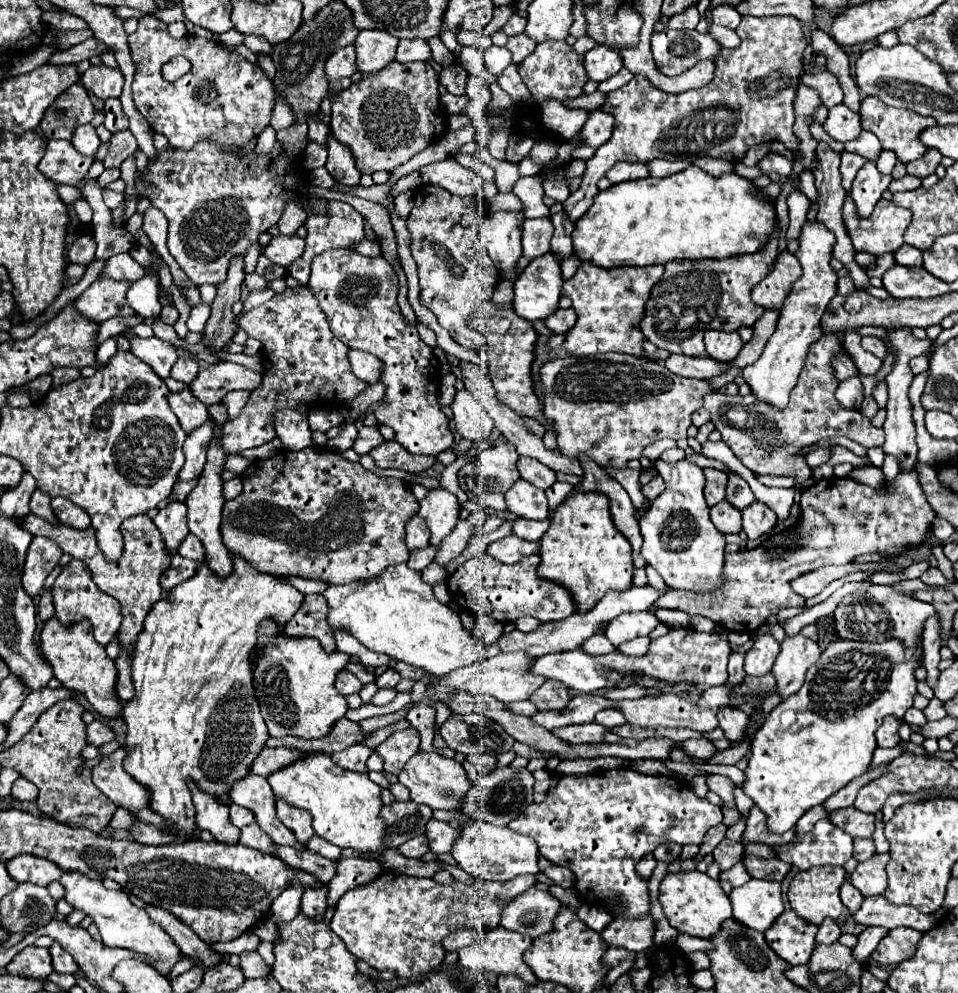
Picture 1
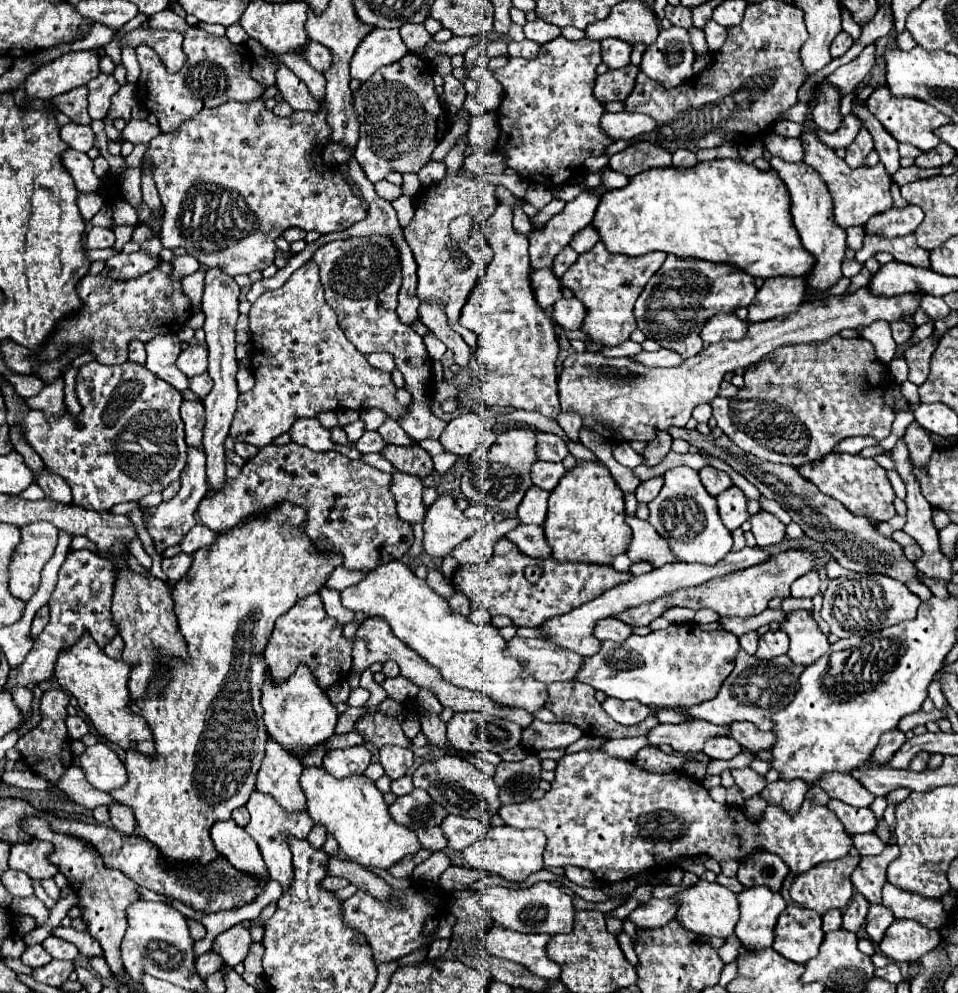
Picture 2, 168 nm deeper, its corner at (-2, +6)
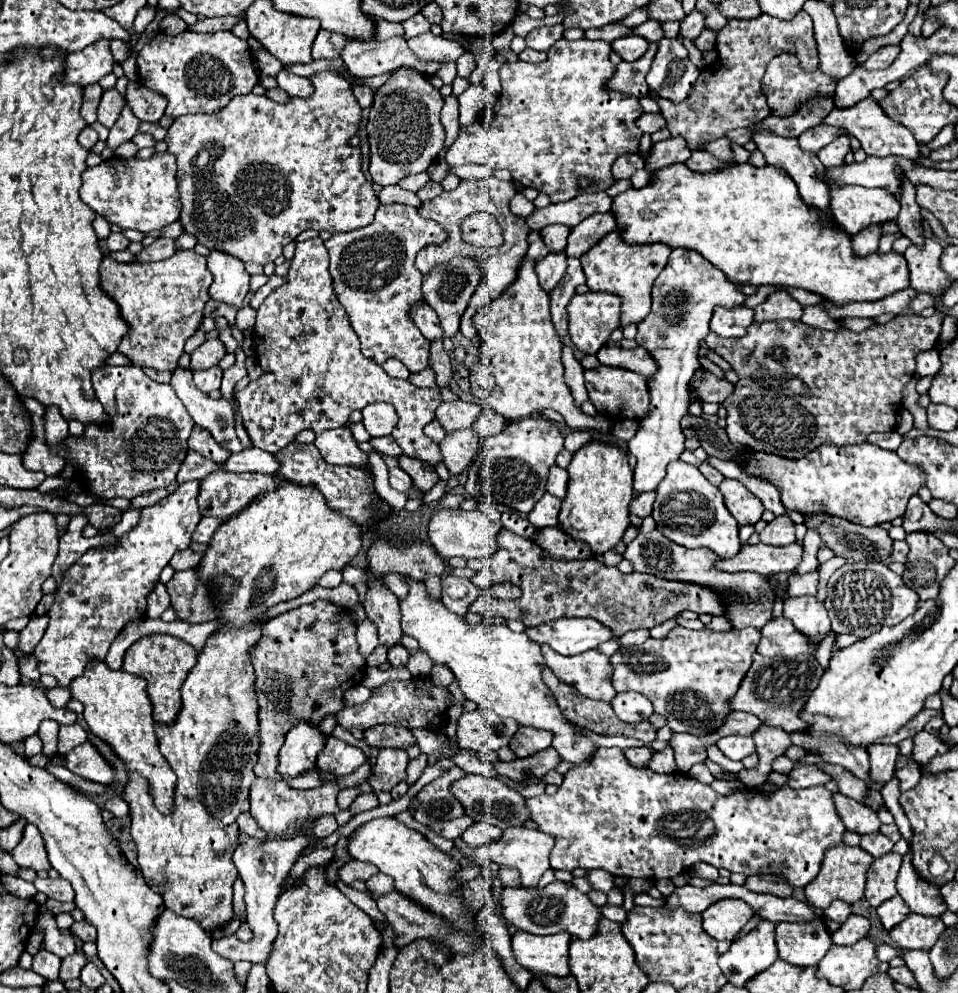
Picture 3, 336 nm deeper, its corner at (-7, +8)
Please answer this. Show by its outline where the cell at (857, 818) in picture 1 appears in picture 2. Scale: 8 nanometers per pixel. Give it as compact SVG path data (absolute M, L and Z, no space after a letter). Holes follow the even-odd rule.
M829 801L827 807L839 817L839 821L845 825L845 831L849 835L857 835L857 833L869 833L869 831L875 831L877 827L877 817L875 813L867 807L853 807L853 805L847 805L843 801Z

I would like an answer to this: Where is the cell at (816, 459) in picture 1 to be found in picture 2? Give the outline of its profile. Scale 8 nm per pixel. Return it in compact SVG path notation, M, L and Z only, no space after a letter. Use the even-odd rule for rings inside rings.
M847 437L847 439L839 441L833 447L833 451L835 453L859 453L867 445L877 445L877 441L871 439L871 437Z

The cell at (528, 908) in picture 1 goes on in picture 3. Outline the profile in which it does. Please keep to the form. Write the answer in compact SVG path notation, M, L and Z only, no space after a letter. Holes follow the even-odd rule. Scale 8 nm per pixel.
M552 881L544 889L528 889L528 887L506 887L500 899L502 917L512 923L516 929L534 933L534 935L554 935L560 931L568 931L578 939L590 939L598 931L598 923L602 919L600 907L596 907L588 895L578 891L572 883Z

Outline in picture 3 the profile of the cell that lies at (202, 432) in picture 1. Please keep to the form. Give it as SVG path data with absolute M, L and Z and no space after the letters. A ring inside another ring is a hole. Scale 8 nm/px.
M198 481L182 483L164 501L140 511L140 521L114 545L88 549L62 577L48 611L48 629L36 645L40 673L54 675L62 687L80 677L90 661L104 661L110 643L126 623L146 613L146 599L160 581L160 571L176 551L188 549L202 515L198 509Z

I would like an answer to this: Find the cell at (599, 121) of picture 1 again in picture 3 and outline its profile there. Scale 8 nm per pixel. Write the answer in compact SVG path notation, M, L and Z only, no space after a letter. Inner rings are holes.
M644 113L640 117L640 121L636 121L636 125L644 131L644 133L654 133L654 131L660 131L664 129L664 117L662 115L652 115L652 113Z

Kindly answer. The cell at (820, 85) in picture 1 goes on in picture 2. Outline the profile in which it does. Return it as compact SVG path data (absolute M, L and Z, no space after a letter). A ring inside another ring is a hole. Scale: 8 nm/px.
M867 45L857 59L853 59L851 63L835 69L827 77L827 81L839 91L841 97L845 97L851 91L855 91L857 85L869 75L873 63L875 63L875 45Z

